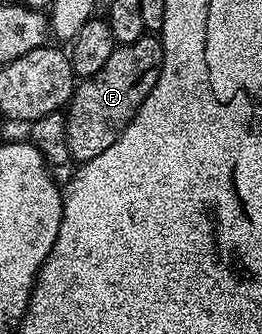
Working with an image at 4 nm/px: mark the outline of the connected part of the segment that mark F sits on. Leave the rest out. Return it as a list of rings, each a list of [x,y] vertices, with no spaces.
[[[146,34],[135,42],[114,47],[107,66],[93,76],[84,77],[74,87],[65,112],[67,146],[74,161],[84,162],[103,154],[111,142],[123,134],[139,106],[151,94],[163,66],[163,50],[156,35]]]

